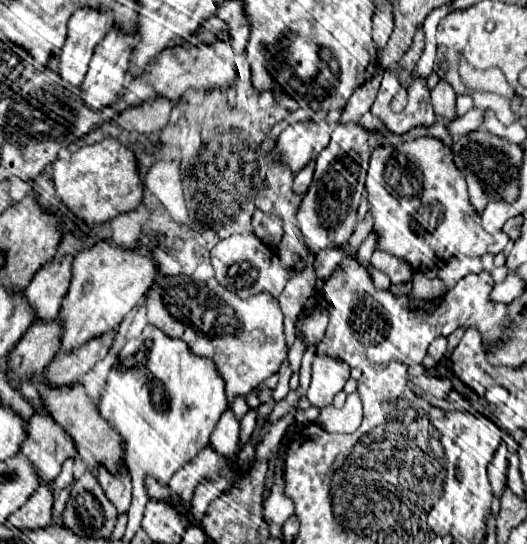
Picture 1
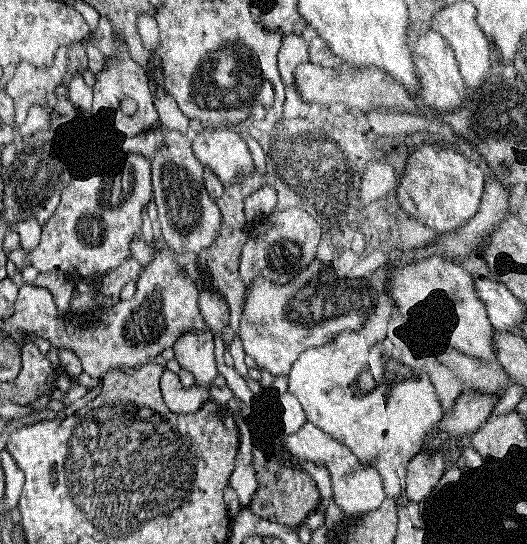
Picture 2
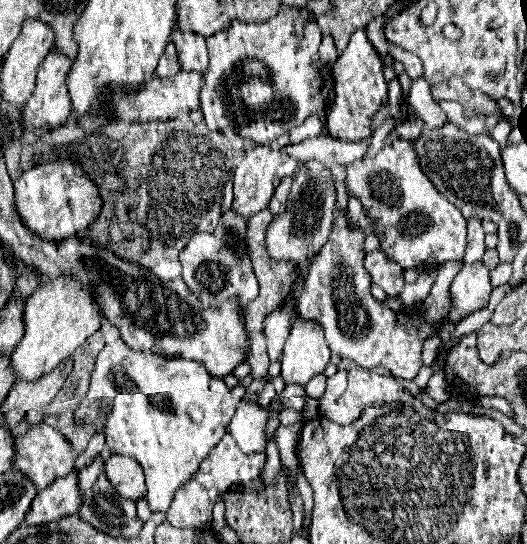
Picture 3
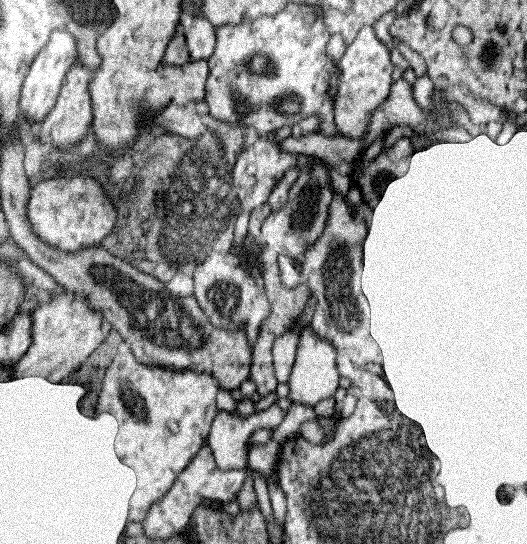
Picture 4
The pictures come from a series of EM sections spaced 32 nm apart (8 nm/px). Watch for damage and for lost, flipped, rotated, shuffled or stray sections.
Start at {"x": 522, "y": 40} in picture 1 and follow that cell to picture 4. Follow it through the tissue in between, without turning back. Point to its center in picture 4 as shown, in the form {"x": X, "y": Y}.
{"x": 499, "y": 14}

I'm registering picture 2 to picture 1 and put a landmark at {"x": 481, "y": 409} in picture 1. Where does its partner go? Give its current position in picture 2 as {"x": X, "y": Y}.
{"x": 23, "y": 421}

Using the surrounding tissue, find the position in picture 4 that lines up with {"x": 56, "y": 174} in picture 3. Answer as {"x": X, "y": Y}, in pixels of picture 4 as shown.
{"x": 75, "y": 185}

